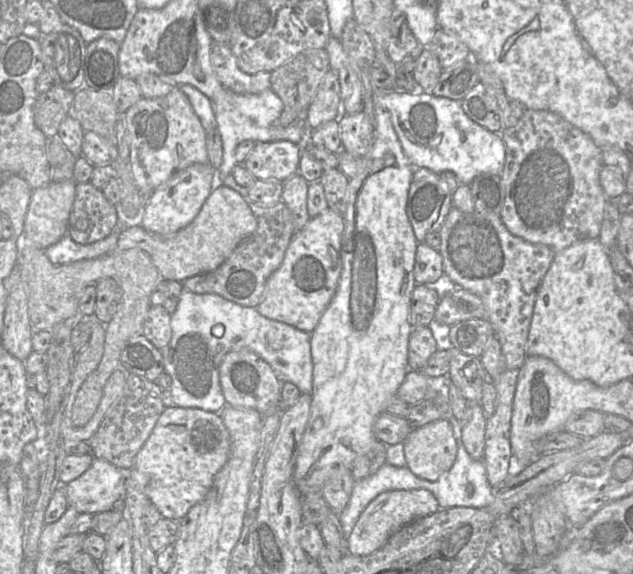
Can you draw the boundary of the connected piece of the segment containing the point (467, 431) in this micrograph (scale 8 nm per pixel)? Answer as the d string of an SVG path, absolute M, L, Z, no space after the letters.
M467 400L470 418L462 425L462 440L467 452L475 460L483 460L485 450L486 417L481 403Z

